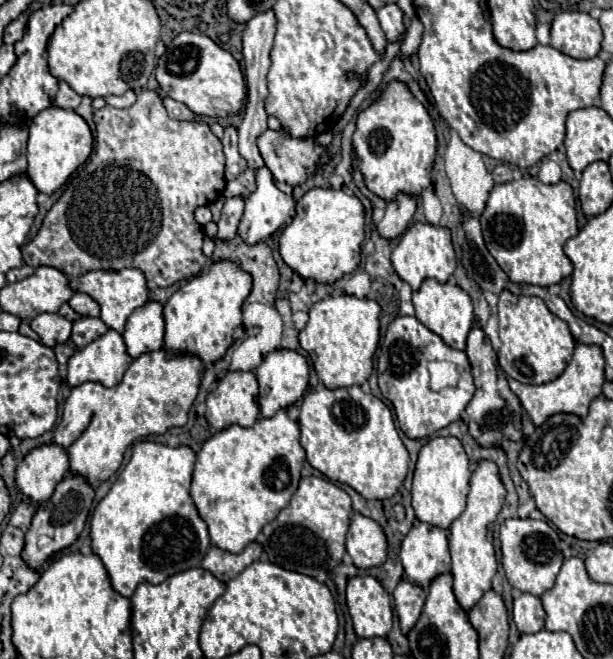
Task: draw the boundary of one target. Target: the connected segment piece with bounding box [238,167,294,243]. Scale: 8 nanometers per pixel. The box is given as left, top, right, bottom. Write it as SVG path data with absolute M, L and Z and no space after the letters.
M268 167L256 169L256 189L246 197L238 233L246 243L258 243L276 233L294 209L294 199L274 185Z

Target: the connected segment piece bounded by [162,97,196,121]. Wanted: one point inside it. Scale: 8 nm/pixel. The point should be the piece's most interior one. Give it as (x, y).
(176, 110)

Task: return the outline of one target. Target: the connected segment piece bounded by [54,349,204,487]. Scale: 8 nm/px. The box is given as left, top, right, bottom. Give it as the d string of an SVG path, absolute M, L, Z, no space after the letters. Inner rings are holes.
M158 349L136 357L132 367L124 373L124 379L116 387L106 388L91 381L74 387L64 403L62 421L54 429L54 443L68 449L70 471L74 475L84 475L88 483L96 487L118 471L124 453L136 439L146 435L160 435L172 427L182 427L186 423L188 409L196 399L202 367L204 365L196 355L168 355L166 349ZM95 403L100 405L93 412ZM170 403L180 405L178 415L166 413L166 405Z

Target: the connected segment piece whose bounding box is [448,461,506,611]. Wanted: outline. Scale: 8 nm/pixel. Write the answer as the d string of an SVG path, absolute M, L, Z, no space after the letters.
M480 461L470 479L470 493L466 509L456 517L448 529L450 555L452 555L452 575L454 575L454 595L458 603L468 611L486 591L490 591L490 581L498 569L492 535L488 533L488 523L494 523L502 505L506 489L500 479L500 471L492 461Z

